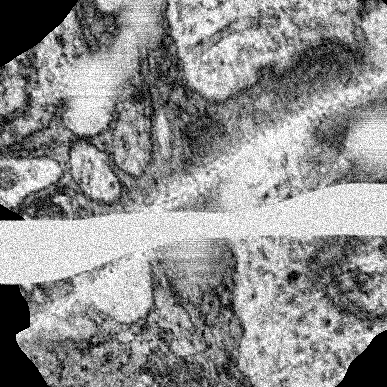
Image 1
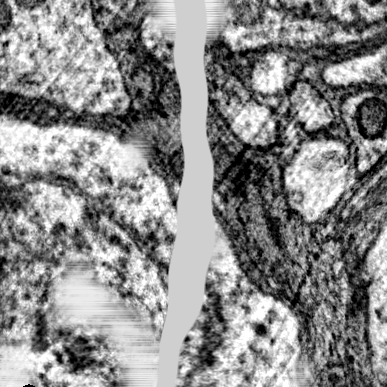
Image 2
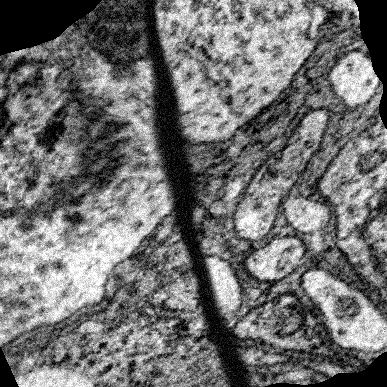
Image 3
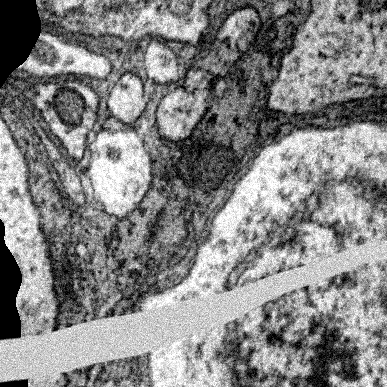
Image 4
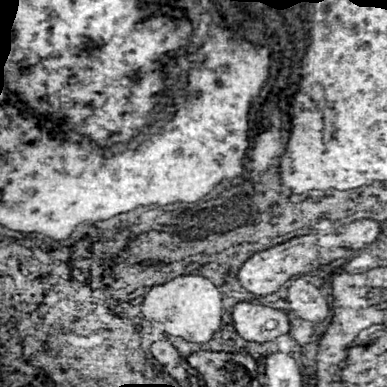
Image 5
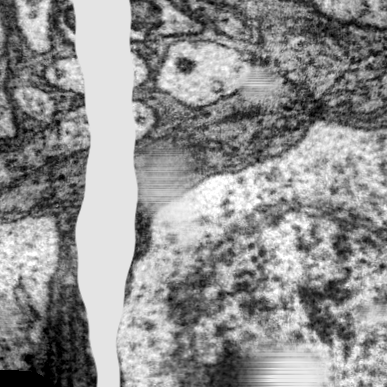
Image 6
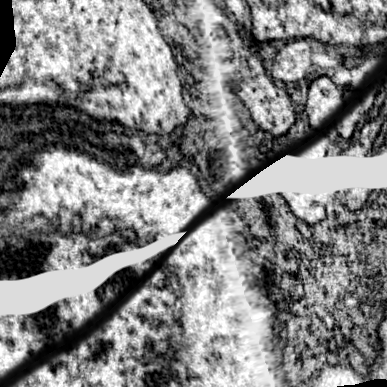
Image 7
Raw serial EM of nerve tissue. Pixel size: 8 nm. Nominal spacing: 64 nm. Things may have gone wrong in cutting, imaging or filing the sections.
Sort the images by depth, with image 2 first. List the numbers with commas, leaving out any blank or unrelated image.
2, 4, 6, 7, 5, 3, 1

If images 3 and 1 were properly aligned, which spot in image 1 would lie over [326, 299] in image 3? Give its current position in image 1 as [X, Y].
[26, 177]

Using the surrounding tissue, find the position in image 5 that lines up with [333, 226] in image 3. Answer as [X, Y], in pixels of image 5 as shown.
[321, 330]

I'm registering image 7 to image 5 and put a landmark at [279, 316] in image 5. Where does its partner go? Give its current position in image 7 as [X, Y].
[315, 90]

